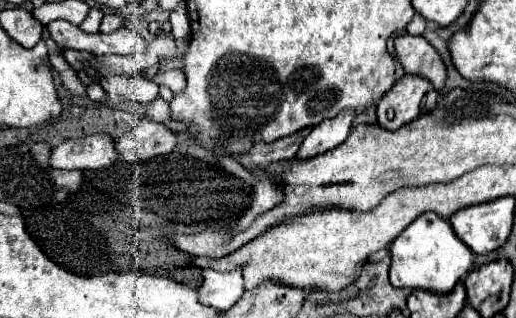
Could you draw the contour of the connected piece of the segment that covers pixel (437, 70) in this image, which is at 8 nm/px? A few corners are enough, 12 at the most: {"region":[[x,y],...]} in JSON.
{"region":[[397,35],[405,73],[423,75],[439,91],[447,71],[421,35]]}

